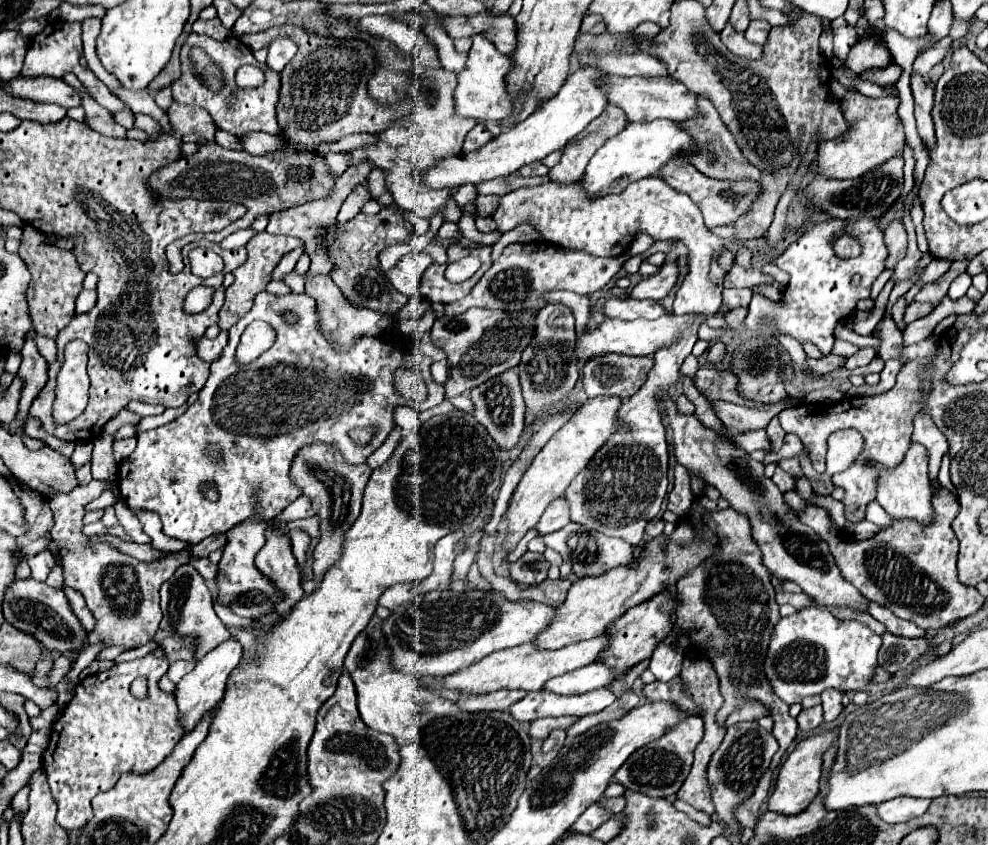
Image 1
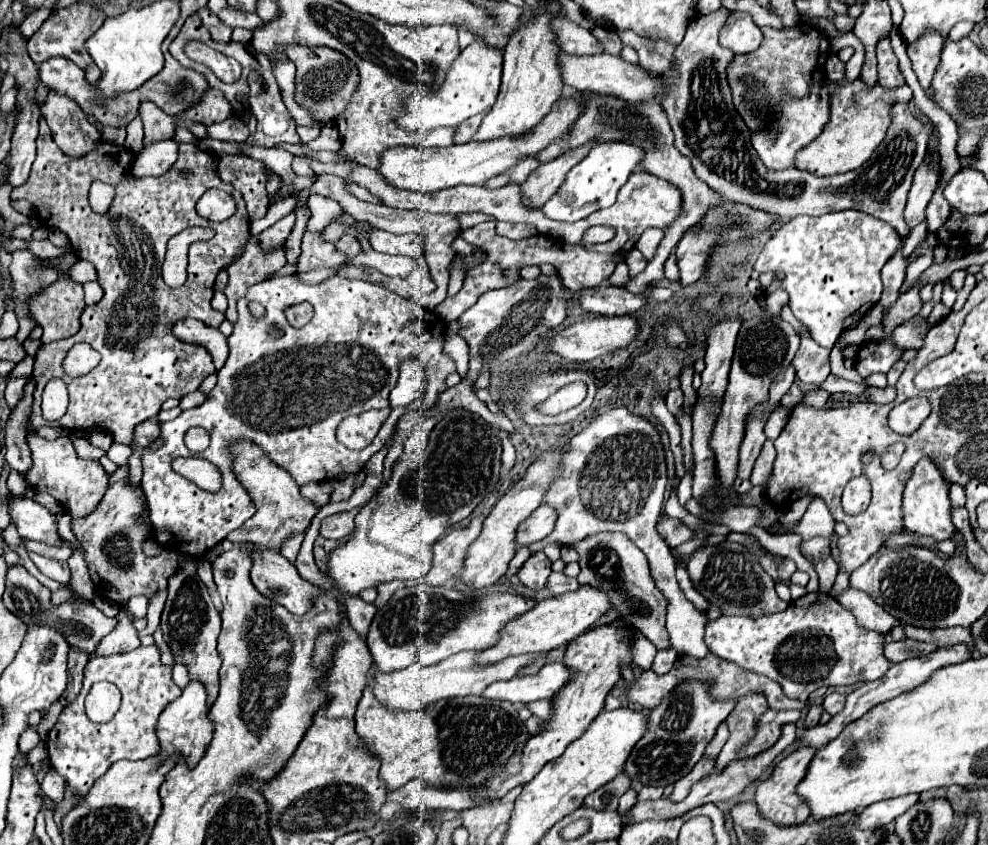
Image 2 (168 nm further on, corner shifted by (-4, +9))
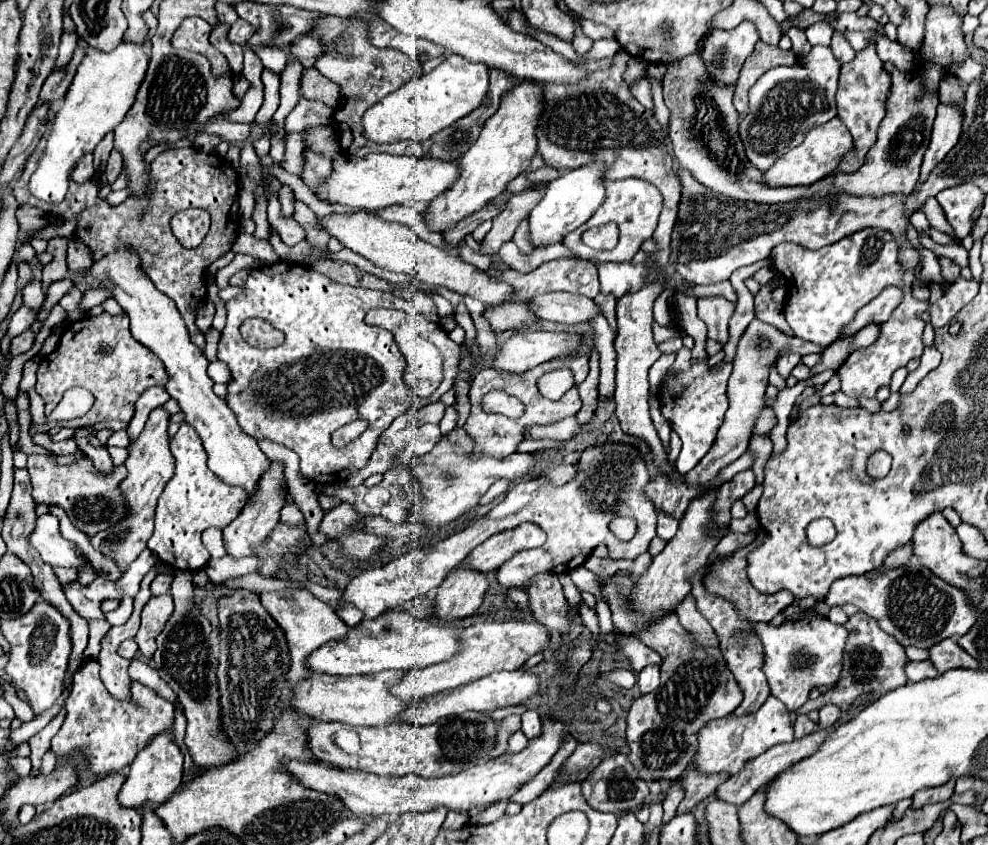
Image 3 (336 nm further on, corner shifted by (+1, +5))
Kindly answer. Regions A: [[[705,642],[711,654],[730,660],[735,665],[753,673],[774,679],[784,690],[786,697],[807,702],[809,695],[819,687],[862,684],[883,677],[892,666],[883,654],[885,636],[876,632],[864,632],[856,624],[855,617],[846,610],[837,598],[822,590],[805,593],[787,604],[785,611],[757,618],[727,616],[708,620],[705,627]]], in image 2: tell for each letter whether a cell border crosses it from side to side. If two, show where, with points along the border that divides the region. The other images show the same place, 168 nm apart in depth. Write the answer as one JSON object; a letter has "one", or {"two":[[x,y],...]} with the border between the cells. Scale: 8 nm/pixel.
{"A":"one"}

